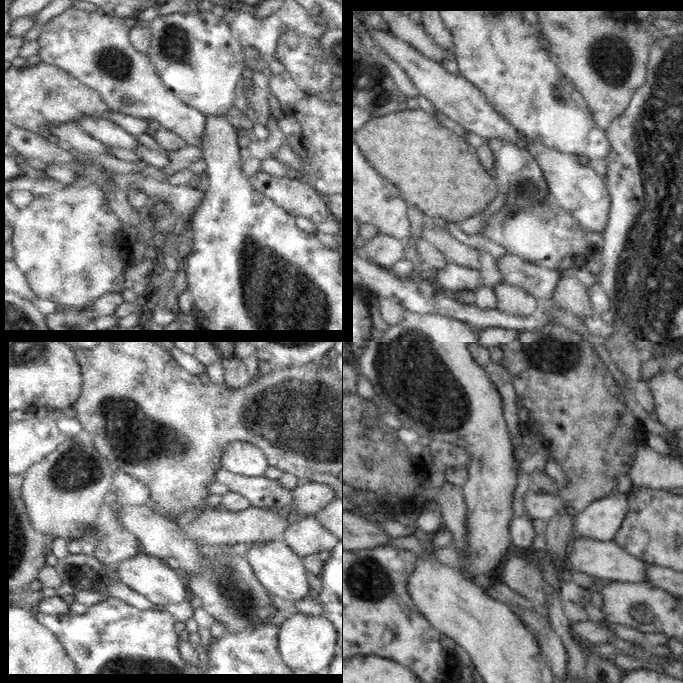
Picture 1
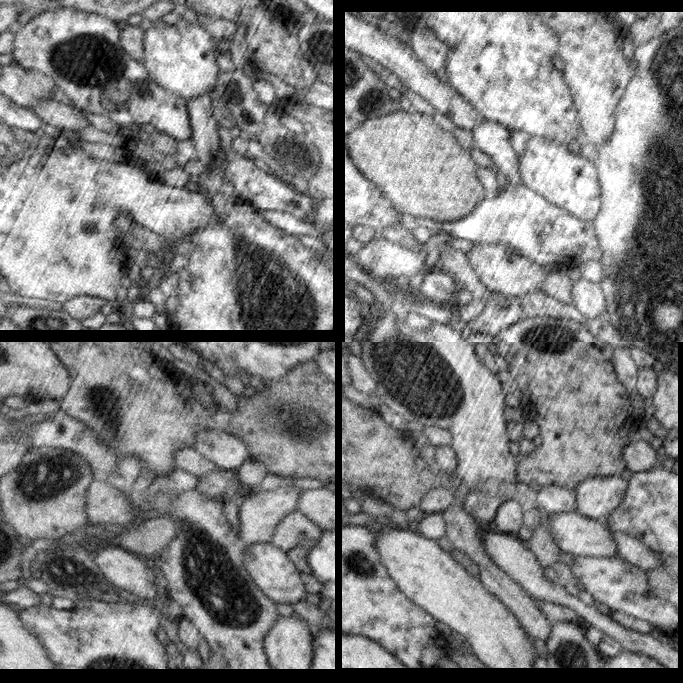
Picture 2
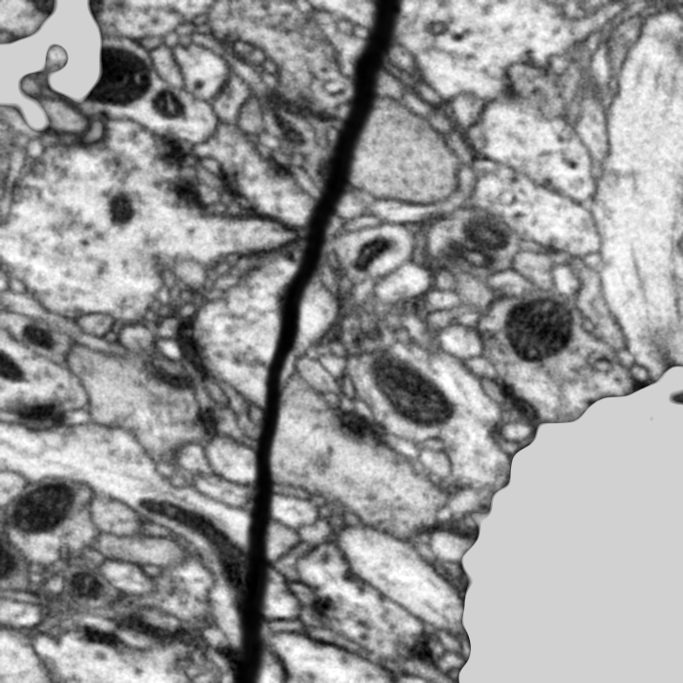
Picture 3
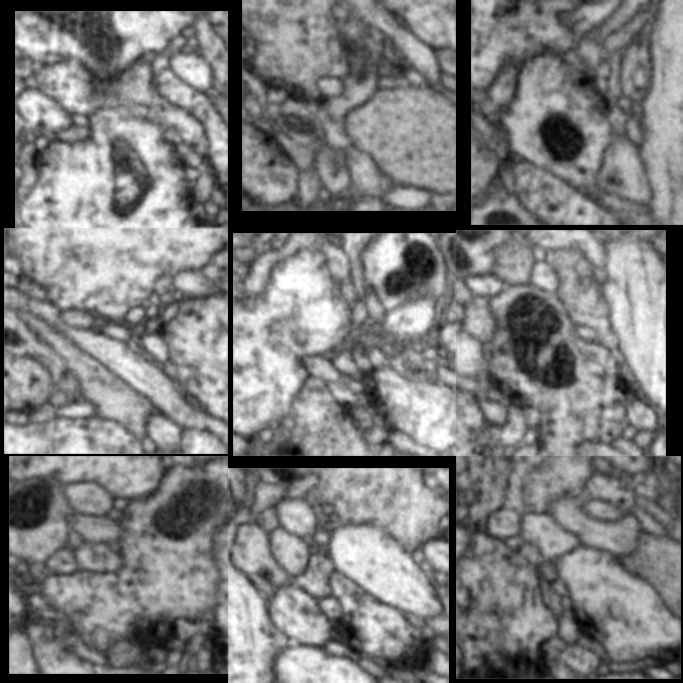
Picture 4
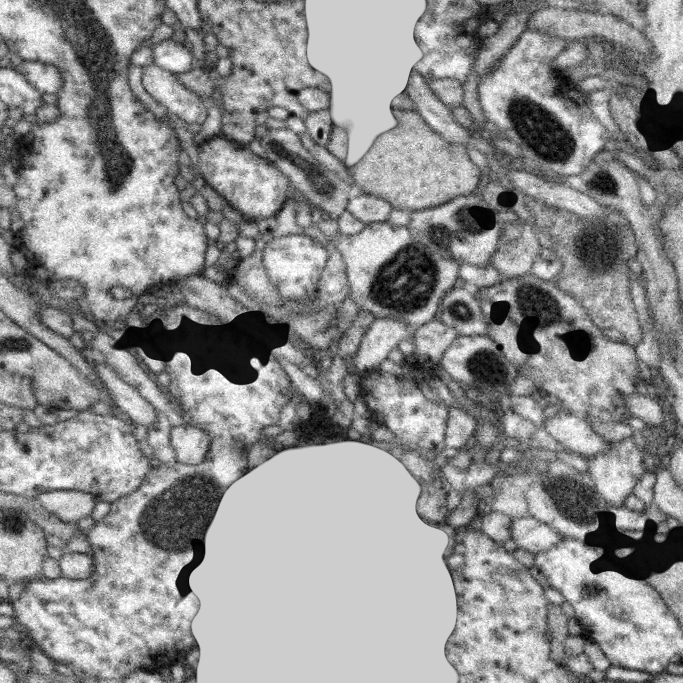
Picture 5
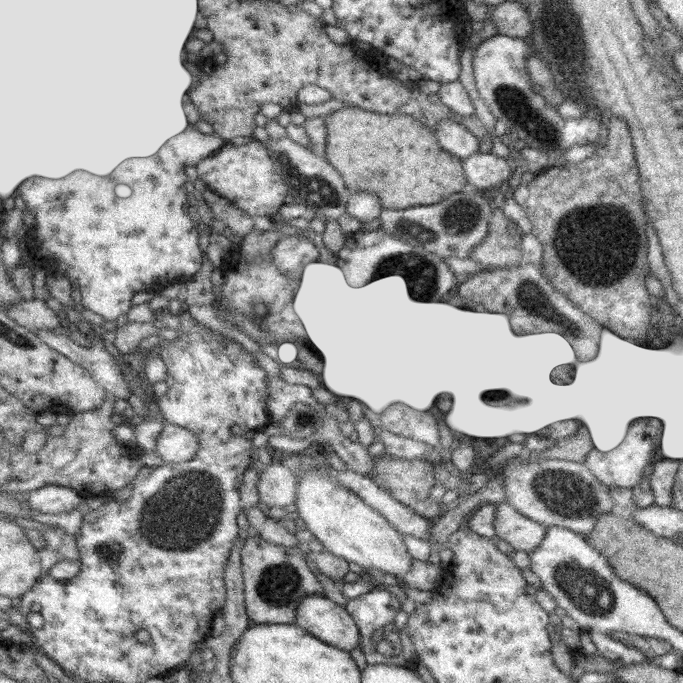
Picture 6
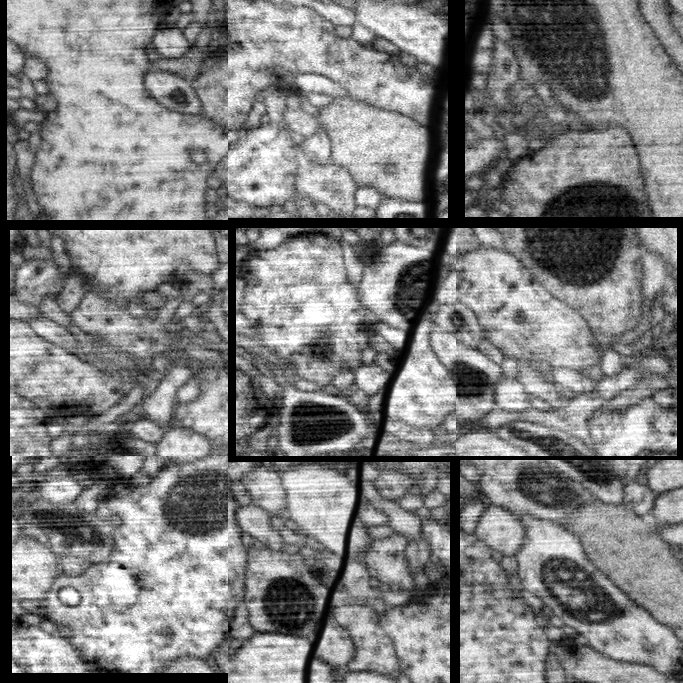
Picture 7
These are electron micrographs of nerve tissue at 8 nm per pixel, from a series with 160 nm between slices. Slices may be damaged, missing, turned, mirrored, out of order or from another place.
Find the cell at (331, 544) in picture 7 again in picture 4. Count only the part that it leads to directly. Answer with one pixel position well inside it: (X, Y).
(366, 554)

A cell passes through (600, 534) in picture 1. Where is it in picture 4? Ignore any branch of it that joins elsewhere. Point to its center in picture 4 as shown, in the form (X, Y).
(603, 487)

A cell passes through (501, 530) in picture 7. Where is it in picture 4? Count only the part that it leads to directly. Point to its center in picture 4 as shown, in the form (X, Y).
(539, 529)

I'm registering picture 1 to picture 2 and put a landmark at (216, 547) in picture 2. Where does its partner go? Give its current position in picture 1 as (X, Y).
(231, 553)

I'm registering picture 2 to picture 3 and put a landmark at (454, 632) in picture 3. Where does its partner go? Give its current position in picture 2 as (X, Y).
(456, 618)

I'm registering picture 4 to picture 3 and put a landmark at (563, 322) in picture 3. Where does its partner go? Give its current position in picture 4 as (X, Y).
(555, 326)

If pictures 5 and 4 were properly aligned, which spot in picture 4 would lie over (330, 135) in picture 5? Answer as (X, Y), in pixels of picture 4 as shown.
(344, 118)

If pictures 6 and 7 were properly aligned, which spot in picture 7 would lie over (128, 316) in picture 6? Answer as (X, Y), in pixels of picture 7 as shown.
(144, 319)

